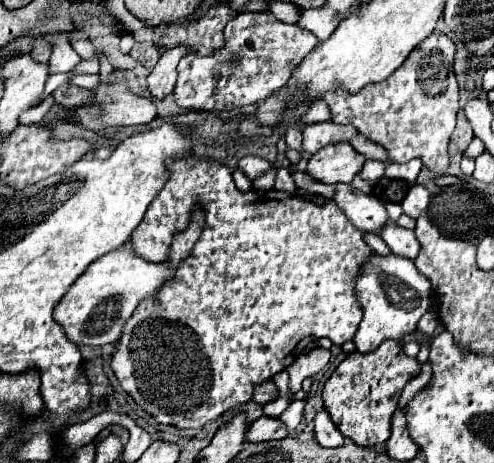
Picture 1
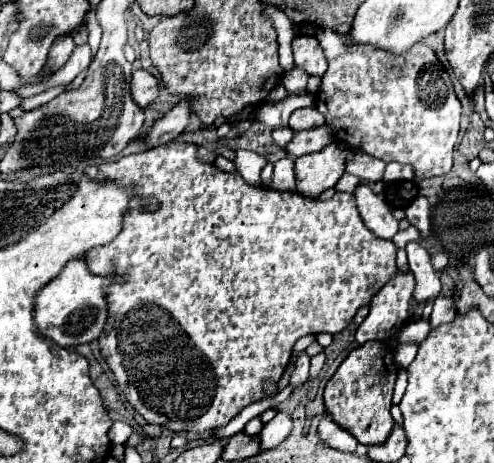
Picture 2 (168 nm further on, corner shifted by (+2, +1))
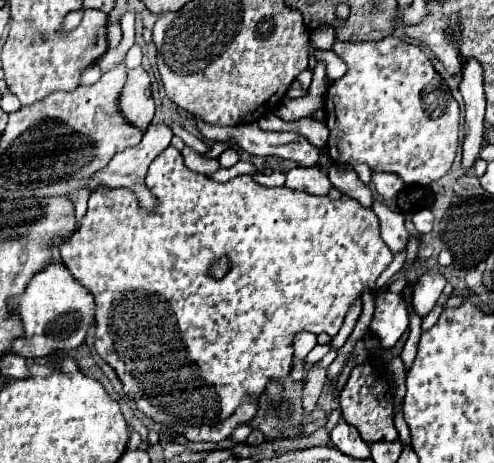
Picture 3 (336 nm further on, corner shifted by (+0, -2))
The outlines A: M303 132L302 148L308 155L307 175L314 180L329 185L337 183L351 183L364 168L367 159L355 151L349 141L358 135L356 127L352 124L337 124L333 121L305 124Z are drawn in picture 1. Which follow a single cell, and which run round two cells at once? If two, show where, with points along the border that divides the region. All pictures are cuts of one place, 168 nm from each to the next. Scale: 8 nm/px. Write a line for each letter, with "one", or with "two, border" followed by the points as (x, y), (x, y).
A: two, border (348, 142), (339, 141), (328, 144), (308, 156)

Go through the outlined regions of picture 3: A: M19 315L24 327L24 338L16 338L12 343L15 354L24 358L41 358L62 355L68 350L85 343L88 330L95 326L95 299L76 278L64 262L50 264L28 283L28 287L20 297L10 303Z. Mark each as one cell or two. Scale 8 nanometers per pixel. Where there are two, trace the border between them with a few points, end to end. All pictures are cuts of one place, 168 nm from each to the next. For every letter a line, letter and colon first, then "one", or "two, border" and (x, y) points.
A: one

